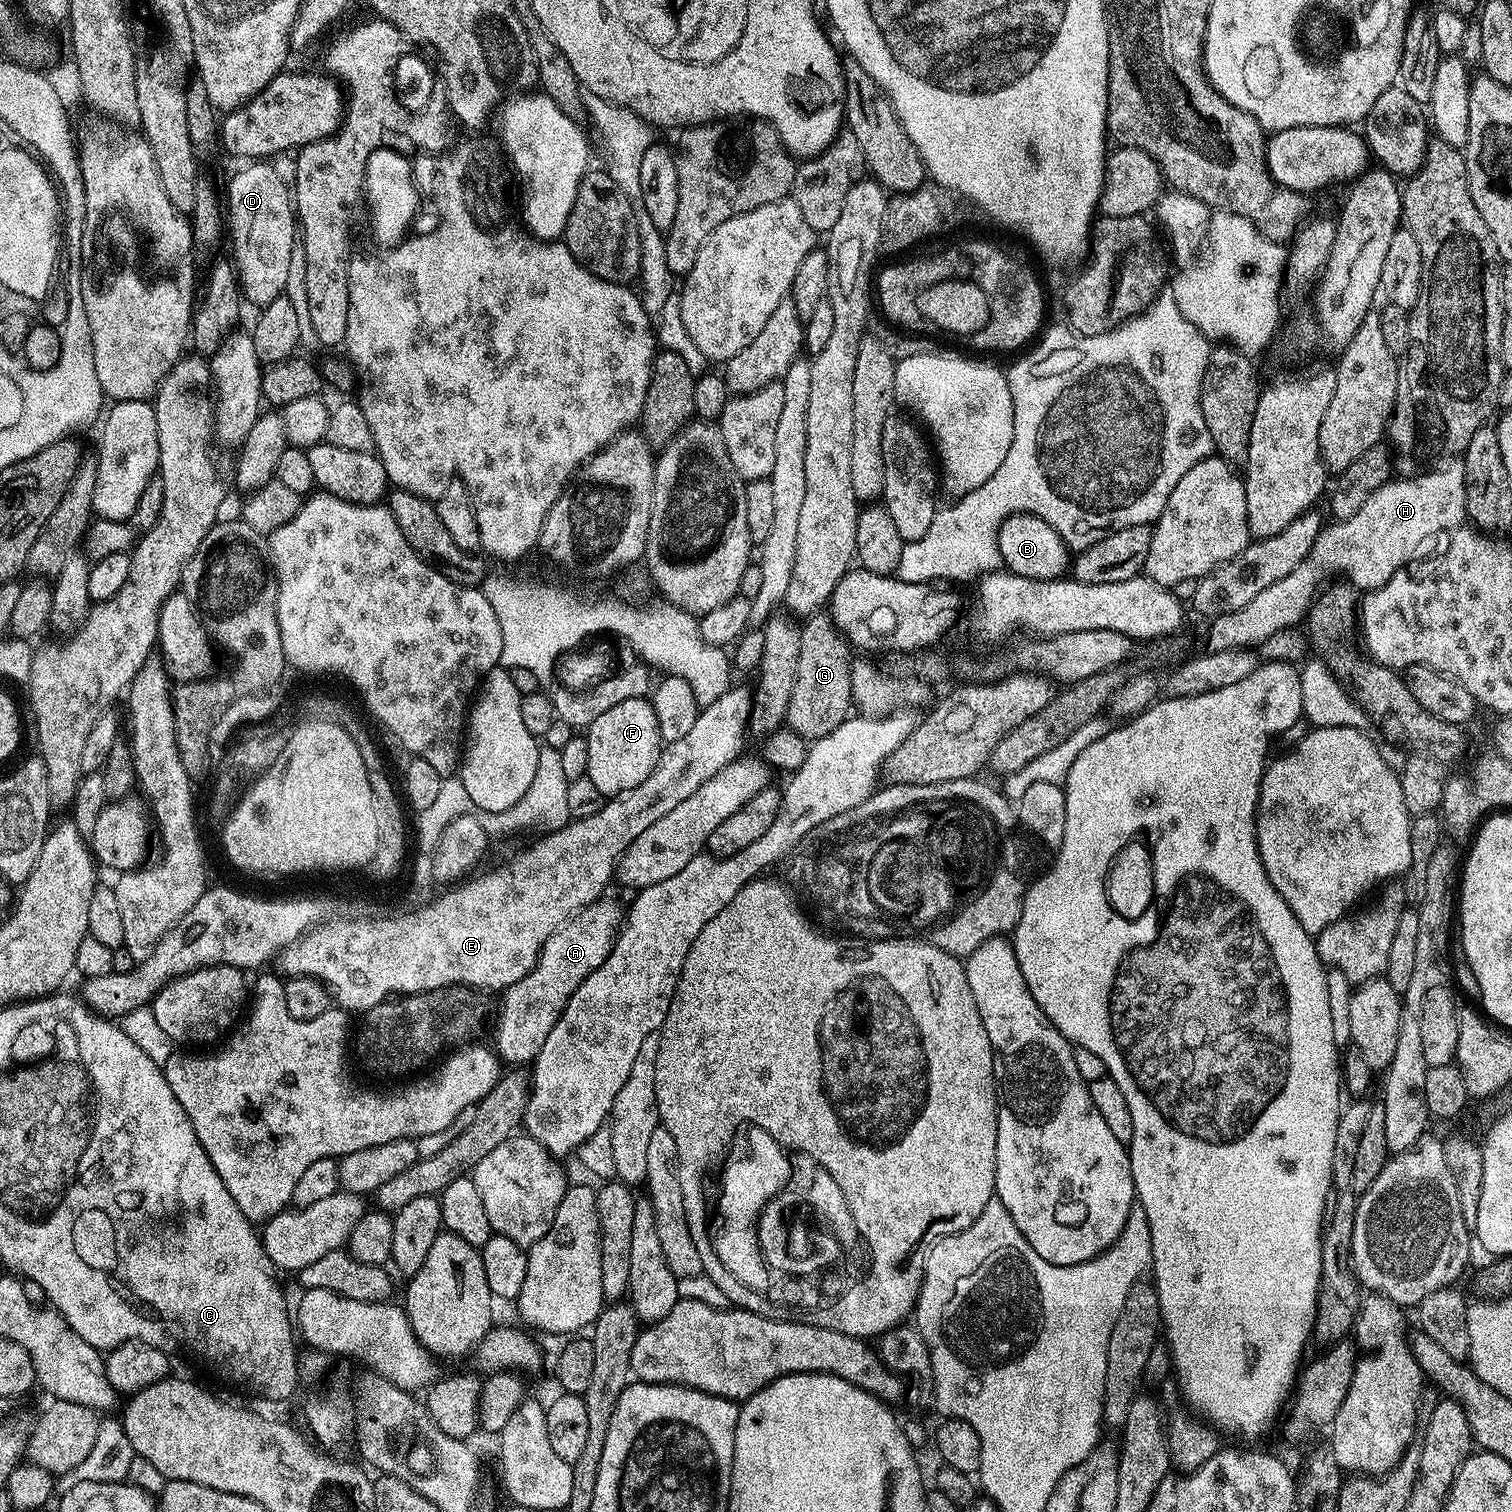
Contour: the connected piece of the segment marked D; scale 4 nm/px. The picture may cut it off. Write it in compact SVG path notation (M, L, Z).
M248 162L241 172L232 176L226 200L226 228L232 232L234 270L243 299L255 306L274 302L285 295L292 276L292 251L298 248L298 221L294 196L284 185L280 172L268 162Z

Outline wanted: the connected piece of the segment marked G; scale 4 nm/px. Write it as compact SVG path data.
M817 614L807 617L803 621L800 633L798 670L796 671L796 681L790 694L790 706L786 717L787 727L793 728L804 740L811 742L818 738L826 738L826 734L830 734L832 730L838 730L838 726L842 726L842 722L849 719L850 713L854 708L852 702L853 659L854 652L850 647L849 640L836 627L831 615Z

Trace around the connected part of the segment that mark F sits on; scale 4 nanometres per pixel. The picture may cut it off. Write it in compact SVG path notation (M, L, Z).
M630 698L626 702L618 702L618 706L606 710L606 714L601 714L588 727L586 739L590 750L587 776L606 798L634 790L646 782L646 778L650 778L656 769L662 751L658 718L648 698Z

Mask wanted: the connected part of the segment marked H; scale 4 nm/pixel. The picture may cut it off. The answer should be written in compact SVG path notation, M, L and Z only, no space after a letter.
M1448 462L1439 470L1422 472L1419 476L1389 479L1387 484L1364 498L1354 518L1329 523L1329 528L1328 525L1321 527L1308 557L1294 566L1286 578L1274 582L1274 586L1266 586L1254 602L1246 602L1246 606L1233 612L1219 613L1220 624L1214 625L1208 636L1207 651L1254 650L1266 642L1270 634L1292 628L1299 620L1301 623L1307 617L1318 589L1333 574L1346 578L1357 590L1380 588L1390 582L1392 575L1405 567L1404 563L1415 554L1423 540L1439 532L1455 530L1465 523L1463 470L1463 463Z

